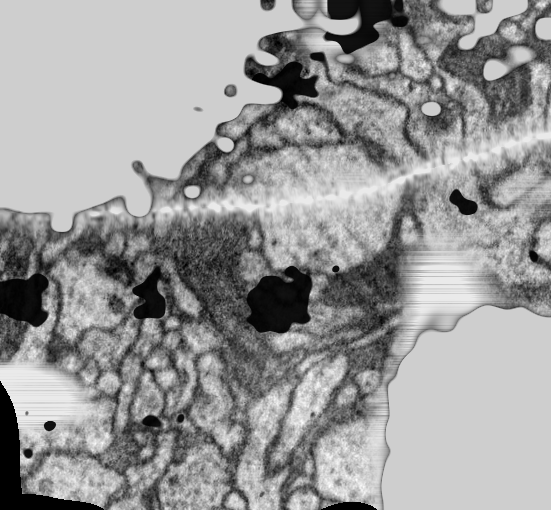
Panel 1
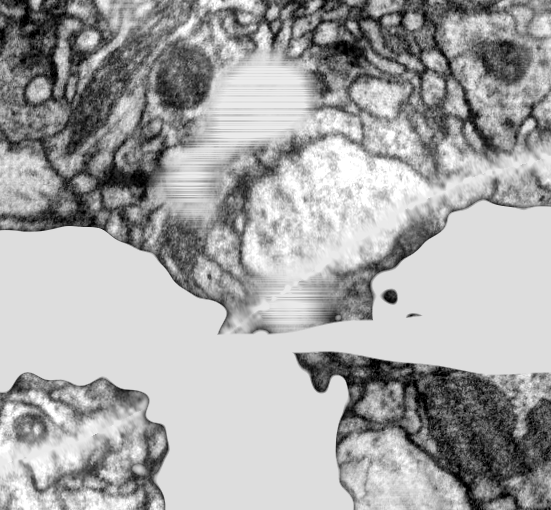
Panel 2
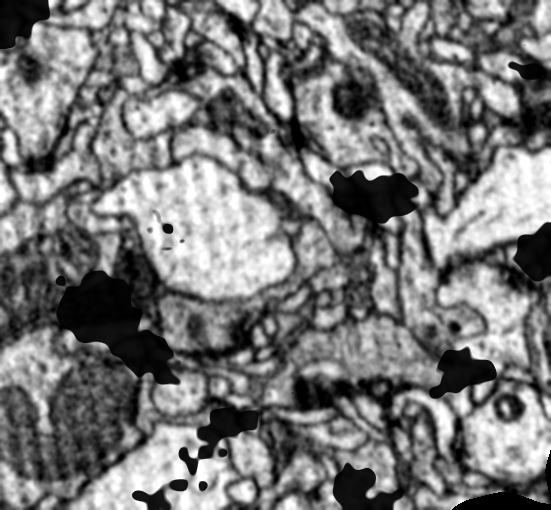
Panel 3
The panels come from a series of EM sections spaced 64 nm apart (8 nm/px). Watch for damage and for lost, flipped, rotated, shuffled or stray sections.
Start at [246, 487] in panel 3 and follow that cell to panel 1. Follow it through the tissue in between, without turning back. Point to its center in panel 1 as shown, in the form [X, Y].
[304, 503]

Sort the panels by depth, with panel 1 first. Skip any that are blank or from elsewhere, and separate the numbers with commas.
1, 2, 3

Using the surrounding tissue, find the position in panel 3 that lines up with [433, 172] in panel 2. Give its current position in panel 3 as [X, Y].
[106, 181]

